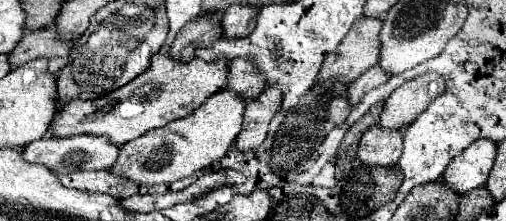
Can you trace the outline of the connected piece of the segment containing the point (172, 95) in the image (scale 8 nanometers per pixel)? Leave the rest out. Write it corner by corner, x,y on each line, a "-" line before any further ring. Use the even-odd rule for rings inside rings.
155,53
151,57
151,67
129,81
125,87
93,99
93,101
67,101
55,99
57,113
51,121
51,135
53,137
69,137
69,135
107,135
113,145
121,147
139,135
167,125
169,121
181,119
191,115
207,97
215,91
225,87
227,79
227,65
225,61
219,63
205,63
201,59
193,59
191,63
175,61
163,53

